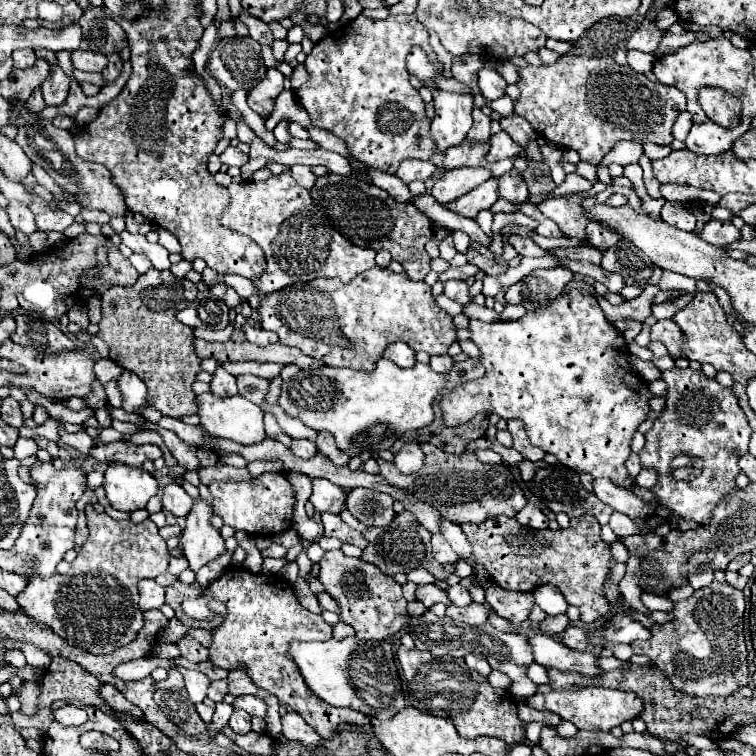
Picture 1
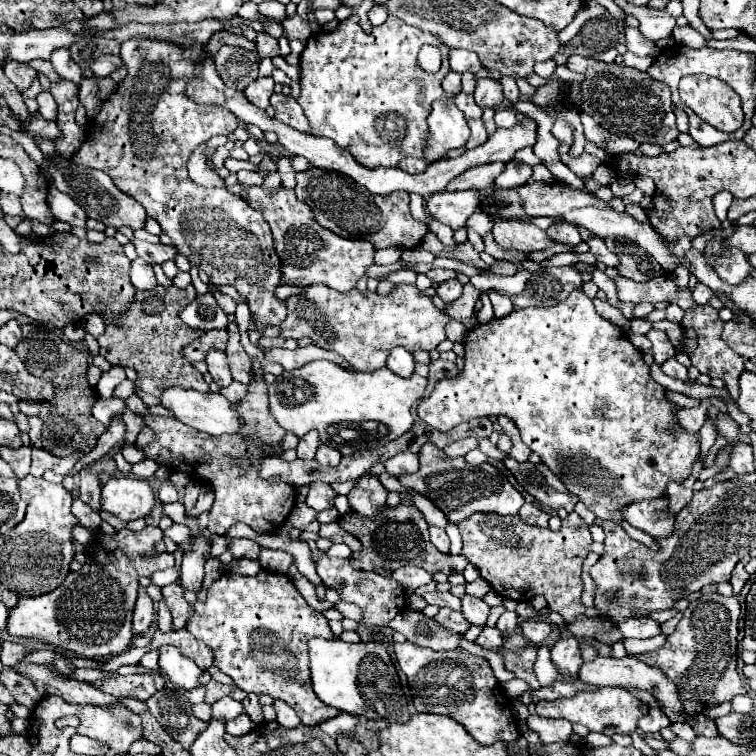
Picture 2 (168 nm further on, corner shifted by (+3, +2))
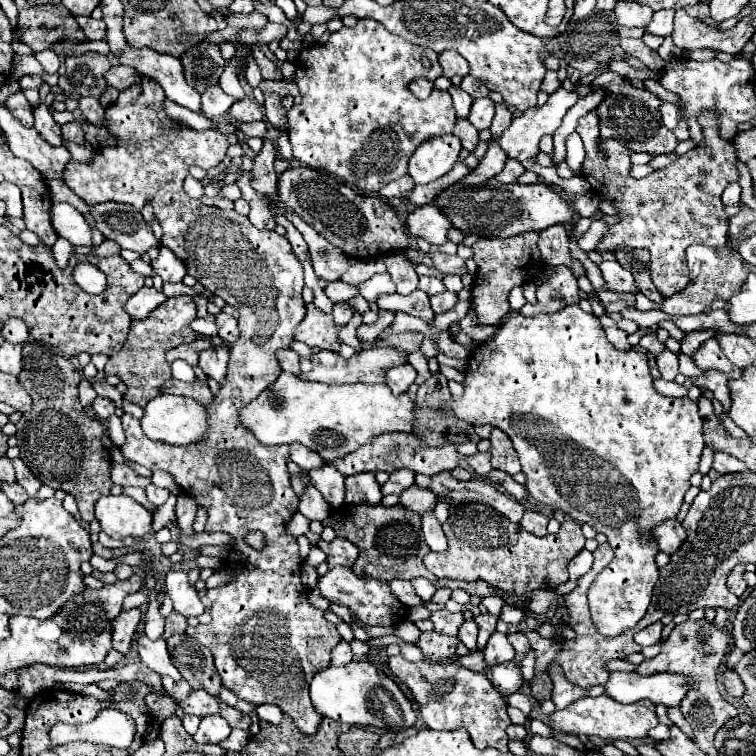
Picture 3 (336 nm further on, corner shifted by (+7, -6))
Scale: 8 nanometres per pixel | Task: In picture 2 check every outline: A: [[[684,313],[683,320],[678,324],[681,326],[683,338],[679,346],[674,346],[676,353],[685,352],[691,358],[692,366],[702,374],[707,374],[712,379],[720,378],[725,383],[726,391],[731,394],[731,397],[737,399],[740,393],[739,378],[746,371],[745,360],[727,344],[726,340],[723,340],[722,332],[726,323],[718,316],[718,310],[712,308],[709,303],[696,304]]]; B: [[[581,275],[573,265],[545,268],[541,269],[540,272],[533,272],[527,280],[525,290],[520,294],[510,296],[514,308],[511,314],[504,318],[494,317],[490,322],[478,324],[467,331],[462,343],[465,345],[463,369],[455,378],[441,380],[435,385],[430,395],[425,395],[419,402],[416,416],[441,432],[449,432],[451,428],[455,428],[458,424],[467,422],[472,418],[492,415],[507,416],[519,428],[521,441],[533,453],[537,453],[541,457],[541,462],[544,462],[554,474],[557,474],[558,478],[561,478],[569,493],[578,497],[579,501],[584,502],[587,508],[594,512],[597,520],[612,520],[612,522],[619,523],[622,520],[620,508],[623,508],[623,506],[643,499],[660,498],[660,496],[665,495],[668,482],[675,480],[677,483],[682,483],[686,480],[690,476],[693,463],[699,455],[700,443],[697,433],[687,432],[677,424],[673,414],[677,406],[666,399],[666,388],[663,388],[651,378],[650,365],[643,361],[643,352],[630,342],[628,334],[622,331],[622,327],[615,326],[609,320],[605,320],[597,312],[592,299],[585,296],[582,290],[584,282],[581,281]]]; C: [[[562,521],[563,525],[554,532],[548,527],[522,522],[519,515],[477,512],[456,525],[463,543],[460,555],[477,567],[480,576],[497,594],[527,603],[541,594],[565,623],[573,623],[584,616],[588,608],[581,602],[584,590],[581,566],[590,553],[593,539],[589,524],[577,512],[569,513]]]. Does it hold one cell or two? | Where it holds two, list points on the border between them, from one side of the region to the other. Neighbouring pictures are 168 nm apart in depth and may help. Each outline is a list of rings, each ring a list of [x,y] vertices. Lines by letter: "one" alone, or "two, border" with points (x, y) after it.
A: one
B: two, border (581, 289), (575, 289), (562, 301), (553, 305), (529, 306), (514, 310)
C: one

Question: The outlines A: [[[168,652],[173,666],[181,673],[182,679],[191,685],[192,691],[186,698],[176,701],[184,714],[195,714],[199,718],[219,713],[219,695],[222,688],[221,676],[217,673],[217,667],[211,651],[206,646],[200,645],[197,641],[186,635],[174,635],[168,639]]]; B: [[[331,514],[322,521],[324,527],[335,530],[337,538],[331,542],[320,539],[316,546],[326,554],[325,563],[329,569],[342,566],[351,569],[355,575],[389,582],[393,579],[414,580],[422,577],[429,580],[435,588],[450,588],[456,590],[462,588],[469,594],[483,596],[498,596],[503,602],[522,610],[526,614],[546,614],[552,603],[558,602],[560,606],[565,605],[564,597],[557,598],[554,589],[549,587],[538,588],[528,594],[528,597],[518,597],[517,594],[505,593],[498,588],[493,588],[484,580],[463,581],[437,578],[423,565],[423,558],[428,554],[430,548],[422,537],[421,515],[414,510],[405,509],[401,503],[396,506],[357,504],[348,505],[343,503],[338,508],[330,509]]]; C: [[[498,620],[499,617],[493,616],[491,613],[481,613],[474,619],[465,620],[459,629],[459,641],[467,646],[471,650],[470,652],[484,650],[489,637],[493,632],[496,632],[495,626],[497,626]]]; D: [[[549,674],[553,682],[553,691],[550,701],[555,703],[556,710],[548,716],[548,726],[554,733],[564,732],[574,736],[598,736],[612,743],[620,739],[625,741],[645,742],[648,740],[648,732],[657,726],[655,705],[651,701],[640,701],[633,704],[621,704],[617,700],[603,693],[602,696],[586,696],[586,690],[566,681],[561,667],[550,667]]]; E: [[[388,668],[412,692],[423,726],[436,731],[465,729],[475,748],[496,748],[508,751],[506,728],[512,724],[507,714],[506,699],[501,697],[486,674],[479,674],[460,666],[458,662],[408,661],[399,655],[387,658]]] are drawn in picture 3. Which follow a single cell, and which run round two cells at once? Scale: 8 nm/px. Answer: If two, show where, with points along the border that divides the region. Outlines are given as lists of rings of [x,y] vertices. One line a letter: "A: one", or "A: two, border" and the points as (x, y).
A: two, border (192, 690), (202, 688), (218, 699)
B: two, border (337, 537), (342, 536), (352, 541), (358, 547), (358, 556), (350, 568)
C: two, border (474, 619), (477, 627), (476, 641), (478, 650)
D: two, border (585, 696), (563, 708), (556, 709)
E: one

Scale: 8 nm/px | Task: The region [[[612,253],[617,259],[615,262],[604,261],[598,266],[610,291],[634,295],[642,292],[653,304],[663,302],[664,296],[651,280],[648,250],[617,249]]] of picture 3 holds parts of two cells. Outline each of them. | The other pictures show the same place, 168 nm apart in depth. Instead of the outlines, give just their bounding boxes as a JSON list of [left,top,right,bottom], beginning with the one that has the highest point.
[[612,249,664,304],[598,261,639,294]]

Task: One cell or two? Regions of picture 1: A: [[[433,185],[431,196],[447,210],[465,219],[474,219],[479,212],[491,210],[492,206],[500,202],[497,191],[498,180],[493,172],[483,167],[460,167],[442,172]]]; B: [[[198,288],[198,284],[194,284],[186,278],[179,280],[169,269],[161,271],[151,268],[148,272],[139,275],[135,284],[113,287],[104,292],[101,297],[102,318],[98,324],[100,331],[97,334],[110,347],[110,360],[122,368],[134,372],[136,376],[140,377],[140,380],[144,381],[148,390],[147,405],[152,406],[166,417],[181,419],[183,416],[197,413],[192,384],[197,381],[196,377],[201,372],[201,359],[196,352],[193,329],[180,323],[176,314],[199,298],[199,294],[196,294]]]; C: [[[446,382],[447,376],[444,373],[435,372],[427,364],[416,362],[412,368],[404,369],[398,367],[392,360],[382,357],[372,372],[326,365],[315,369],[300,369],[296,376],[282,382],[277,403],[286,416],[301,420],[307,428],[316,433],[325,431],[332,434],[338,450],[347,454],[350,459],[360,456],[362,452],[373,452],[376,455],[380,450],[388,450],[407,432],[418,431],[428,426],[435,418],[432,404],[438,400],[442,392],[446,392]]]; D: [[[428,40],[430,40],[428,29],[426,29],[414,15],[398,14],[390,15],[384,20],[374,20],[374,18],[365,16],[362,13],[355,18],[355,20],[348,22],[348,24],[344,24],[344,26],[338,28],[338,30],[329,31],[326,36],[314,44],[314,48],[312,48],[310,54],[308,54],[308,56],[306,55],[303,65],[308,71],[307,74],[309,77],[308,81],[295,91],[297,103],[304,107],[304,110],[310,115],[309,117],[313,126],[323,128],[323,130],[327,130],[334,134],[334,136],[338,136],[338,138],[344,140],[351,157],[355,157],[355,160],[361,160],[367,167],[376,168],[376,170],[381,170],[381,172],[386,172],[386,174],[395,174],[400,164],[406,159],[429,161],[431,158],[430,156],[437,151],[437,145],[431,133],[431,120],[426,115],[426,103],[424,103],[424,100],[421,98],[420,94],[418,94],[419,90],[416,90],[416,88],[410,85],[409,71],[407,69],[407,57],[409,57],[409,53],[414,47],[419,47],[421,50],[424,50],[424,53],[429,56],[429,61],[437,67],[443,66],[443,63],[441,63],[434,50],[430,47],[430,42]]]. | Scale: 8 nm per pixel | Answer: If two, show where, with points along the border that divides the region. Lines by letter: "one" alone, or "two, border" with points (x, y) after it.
A: two, border (492, 178), (467, 192), (442, 204)
B: one
C: one
D: one

